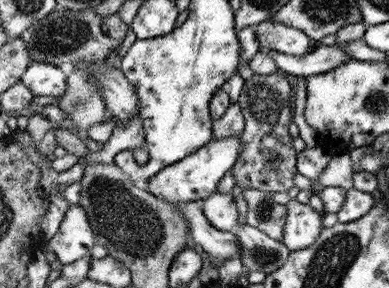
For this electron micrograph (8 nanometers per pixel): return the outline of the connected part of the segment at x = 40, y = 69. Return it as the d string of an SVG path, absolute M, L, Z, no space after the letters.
M31 63L20 81L35 96L53 96L65 94L67 69L53 64Z

